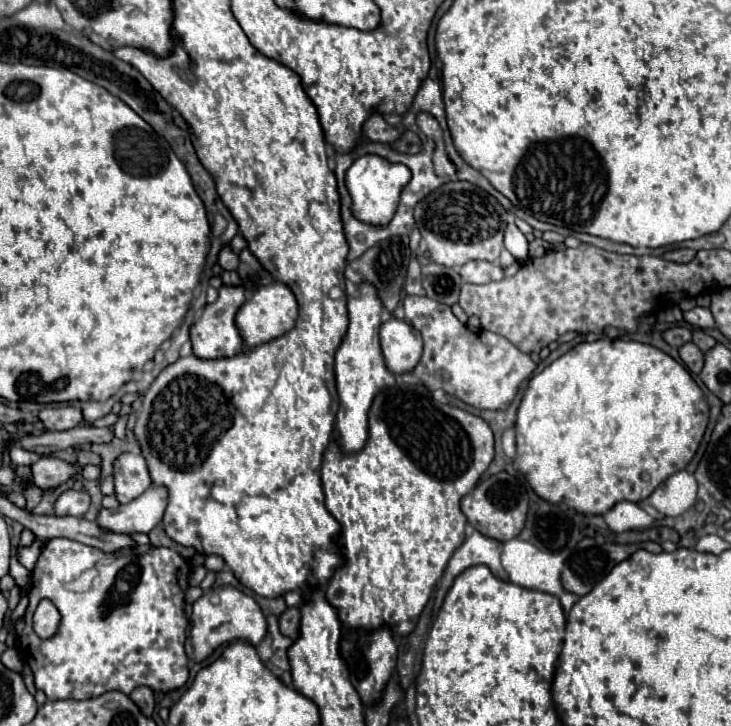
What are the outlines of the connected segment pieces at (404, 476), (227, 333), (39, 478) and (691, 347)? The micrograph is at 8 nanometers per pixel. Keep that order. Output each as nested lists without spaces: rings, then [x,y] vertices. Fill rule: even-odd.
[[[399,383],[377,393],[369,409],[369,437],[361,451],[345,455],[337,441],[329,443],[323,455],[321,481],[325,505],[341,525],[345,565],[335,571],[325,597],[335,605],[343,625],[365,629],[389,625],[395,635],[413,631],[447,561],[463,543],[467,519],[459,503],[473,491],[491,461],[493,433],[489,425],[459,407],[433,401],[423,383]]]
[[[223,285],[219,289],[219,297],[215,303],[207,305],[203,309],[201,319],[191,327],[191,343],[193,343],[193,355],[199,359],[219,359],[219,357],[233,357],[243,353],[245,343],[243,337],[235,325],[235,313],[245,303],[245,291],[243,287],[227,287]]]
[[[43,455],[37,463],[31,465],[33,469],[33,481],[37,487],[41,489],[49,489],[49,487],[55,487],[67,479],[73,477],[75,471],[81,471],[79,465],[69,465],[57,457],[47,457]]]
[[[685,343],[683,347],[679,347],[679,355],[691,373],[695,373],[695,375],[701,373],[703,363],[705,363],[705,355],[699,351],[699,347],[695,343]]]

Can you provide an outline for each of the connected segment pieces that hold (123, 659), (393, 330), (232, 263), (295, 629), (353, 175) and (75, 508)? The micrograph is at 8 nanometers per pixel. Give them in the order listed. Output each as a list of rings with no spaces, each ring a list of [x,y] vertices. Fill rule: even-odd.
[[[51,539],[45,543],[41,557],[31,573],[31,589],[27,593],[29,605],[25,611],[25,629],[19,637],[19,653],[23,661],[33,669],[35,687],[41,689],[47,699],[93,699],[107,691],[123,691],[131,693],[135,687],[145,685],[153,691],[173,691],[187,683],[187,655],[185,655],[185,639],[187,639],[187,617],[183,611],[183,597],[187,589],[189,563],[177,551],[169,547],[153,547],[153,545],[137,545],[125,547],[123,553],[117,553],[111,565],[101,565],[101,573],[95,577],[93,587],[85,593],[69,591],[67,585],[77,579],[83,571],[97,565],[105,553],[83,545],[73,539]],[[41,599],[51,599],[61,613],[59,631],[51,639],[39,639],[33,631],[33,611]]]
[[[387,319],[379,329],[381,349],[385,363],[391,373],[407,373],[411,371],[423,353],[423,341],[417,329],[411,329],[403,319]]]
[[[225,246],[219,253],[218,263],[224,270],[233,271],[238,268],[239,257],[229,246]]]
[[[289,607],[289,609],[279,617],[279,627],[281,627],[281,633],[283,633],[285,637],[297,639],[297,637],[299,637],[299,625],[301,625],[301,611],[299,611],[299,609]]]
[[[363,155],[355,159],[345,173],[345,185],[351,195],[353,217],[373,227],[387,225],[397,211],[401,191],[409,181],[411,181],[411,171],[403,163],[391,163],[379,155]]]
[[[69,489],[65,493],[61,493],[55,501],[55,515],[57,517],[83,517],[89,509],[89,493],[85,489],[81,491],[75,491],[75,489]]]

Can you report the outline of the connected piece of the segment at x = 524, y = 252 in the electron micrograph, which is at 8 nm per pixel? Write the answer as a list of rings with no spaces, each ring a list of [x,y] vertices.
[[[509,223],[505,229],[505,249],[517,259],[517,261],[525,261],[529,258],[529,243],[525,239],[525,235],[517,229],[515,223]]]

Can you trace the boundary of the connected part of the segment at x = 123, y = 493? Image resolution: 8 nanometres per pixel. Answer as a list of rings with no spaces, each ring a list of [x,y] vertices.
[[[121,453],[113,461],[113,477],[115,477],[115,495],[119,503],[133,501],[153,483],[147,469],[147,461],[141,453]]]

